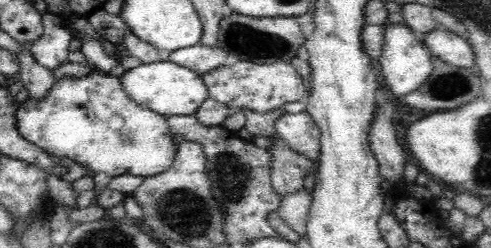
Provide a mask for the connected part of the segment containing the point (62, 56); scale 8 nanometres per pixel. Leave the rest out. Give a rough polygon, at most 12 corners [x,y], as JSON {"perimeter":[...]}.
{"perimeter":[[57,16],[42,20],[30,47],[53,71],[68,59],[73,33]]}

